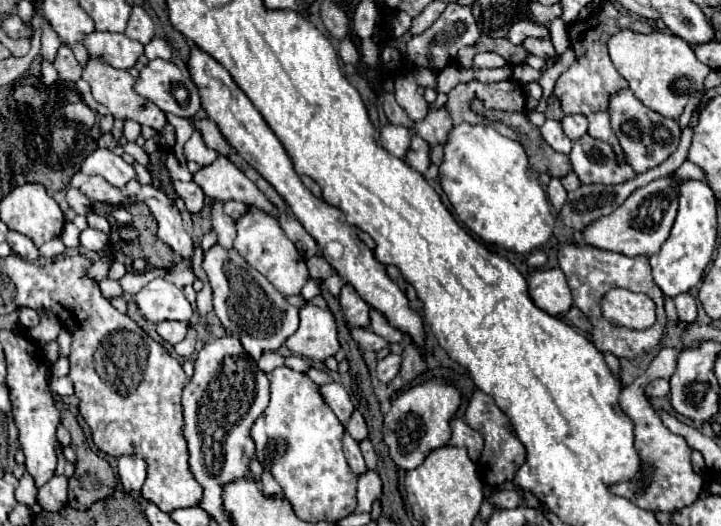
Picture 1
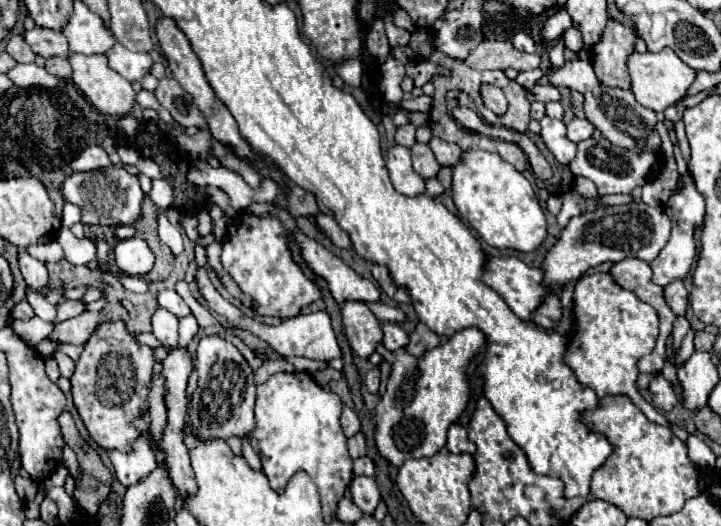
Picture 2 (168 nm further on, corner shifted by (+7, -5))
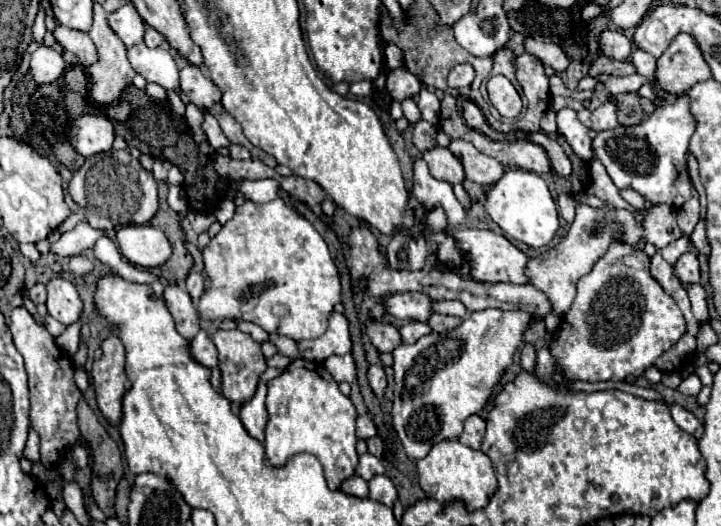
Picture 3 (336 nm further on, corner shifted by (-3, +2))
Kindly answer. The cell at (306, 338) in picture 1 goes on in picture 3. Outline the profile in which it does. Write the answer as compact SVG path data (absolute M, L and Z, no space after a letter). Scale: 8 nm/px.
M332 311L328 317L328 329L324 335L310 339L310 341L296 341L300 357L308 361L324 361L328 355L342 355L350 353L350 333L348 321L342 313Z

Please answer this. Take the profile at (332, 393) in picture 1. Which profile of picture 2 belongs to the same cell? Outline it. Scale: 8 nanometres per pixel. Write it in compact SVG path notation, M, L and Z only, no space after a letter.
M348 406L342 408L342 430L344 430L346 438L350 438L350 436L360 432L360 420L358 420L356 412L350 410Z

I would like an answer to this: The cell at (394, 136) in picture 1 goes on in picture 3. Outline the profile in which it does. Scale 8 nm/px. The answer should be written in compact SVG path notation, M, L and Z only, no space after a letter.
M416 157L412 161L412 193L424 209L432 209L436 205L444 207L448 213L450 227L464 223L464 207L454 197L452 185L434 179L422 157Z

